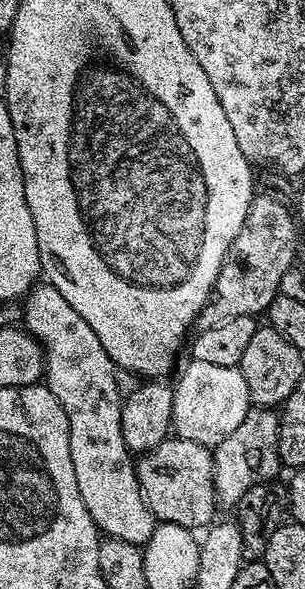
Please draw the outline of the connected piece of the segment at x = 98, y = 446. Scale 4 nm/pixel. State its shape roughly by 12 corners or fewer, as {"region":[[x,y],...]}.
{"region":[[51,282],[23,329],[68,417],[82,504],[143,547],[158,521],[122,440],[118,368]]}

